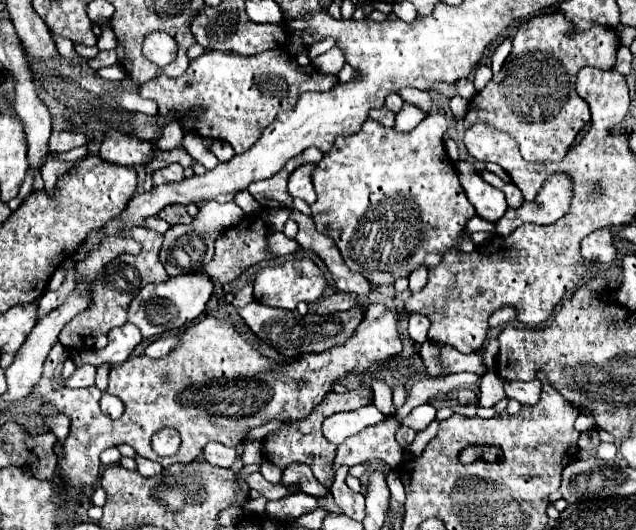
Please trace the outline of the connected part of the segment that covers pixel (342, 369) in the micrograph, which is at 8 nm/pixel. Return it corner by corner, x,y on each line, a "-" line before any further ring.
383,305
367,307
363,321
359,323
359,329
355,329
355,337
351,337
351,341
347,341
347,345
327,349
327,353
306,353
294,363
286,365
271,363
265,355
261,355
257,349
253,349
235,331
235,327
229,321
205,317
205,319
197,321
195,325
179,331
179,345
167,357
151,359
147,355
139,355
139,357
131,357
125,363
111,369
107,393
119,397
125,405
125,411
119,419
109,419
99,411
101,391
95,386
80,389
69,389
64,386
65,389
61,389
61,391
55,391
51,387
51,379
53,379
56,366
64,363
70,356
69,351
61,343
55,343
51,353
47,355
43,377
41,377
39,385
33,389
35,395
49,401
59,412
63,412
71,419
71,433
63,445
65,455
59,463
59,473
65,479
65,489
59,491
53,485
53,489
55,489
53,503
57,505
57,509
61,513
69,513
73,509
77,493
83,489
83,485
93,485
97,481
97,477
99,477
97,471
101,465
99,455
105,447
115,447
115,445
121,445
127,441
127,445
131,445
139,455
143,455
151,461
157,461
165,467
165,457
159,457
151,449
151,435
163,427
173,427
181,435
181,449
173,457
169,457
169,463
191,463
199,457
199,453
203,451
203,445
207,445
209,441
219,441
227,447
237,447
239,443
243,443
245,435
251,429
255,429
271,419
299,421
299,419
307,417
323,401
323,397
331,391
331,385
335,381
343,379
347,373
375,375
377,371
381,371
383,361
387,361
387,357
401,354
402,348
402,341
397,333
397,317

